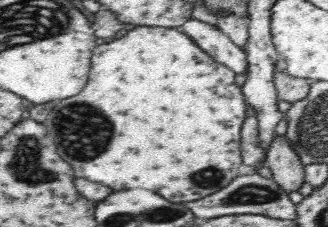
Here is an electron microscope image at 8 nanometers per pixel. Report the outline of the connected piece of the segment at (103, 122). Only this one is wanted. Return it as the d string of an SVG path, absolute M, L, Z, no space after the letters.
M140 26L130 30L126 36L96 46L94 54L92 54L92 68L90 68L90 80L86 84L86 88L72 96L66 98L62 102L55 102L54 108L46 121L43 123L47 128L48 134L54 138L56 148L60 150L60 156L74 168L76 178L86 178L92 182L100 182L110 186L112 190L132 190L132 188L146 188L146 190L154 190L160 196L164 196L170 202L192 202L192 200L200 200L212 192L204 192L204 190L222 190L224 186L228 186L234 178L240 176L240 166L242 166L243 158L240 155L240 133L244 120L247 118L247 103L243 96L243 91L236 84L236 74L224 64L216 62L212 56L204 54L204 50L200 50L186 34L172 30L172 28L152 28L152 26Z

